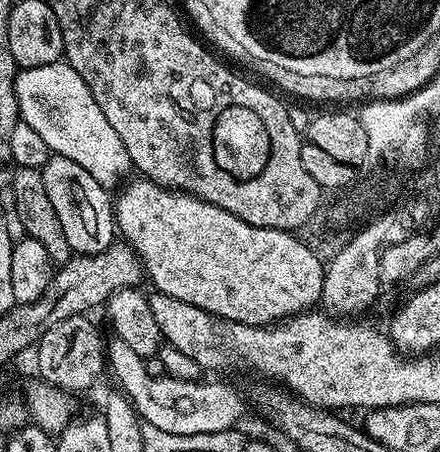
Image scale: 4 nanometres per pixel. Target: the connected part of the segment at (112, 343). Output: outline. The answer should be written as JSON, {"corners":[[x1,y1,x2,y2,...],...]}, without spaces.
{"corners":[[110,336,105,343,105,359,111,374,117,379,118,388,129,398,138,413,140,420,164,430,165,433,174,433,178,436,200,435,201,433,221,432,226,434,235,426,245,413,245,403,240,393,233,387,219,381,205,382,205,379,179,379,171,376,155,376,147,368,146,360,121,338]]}

